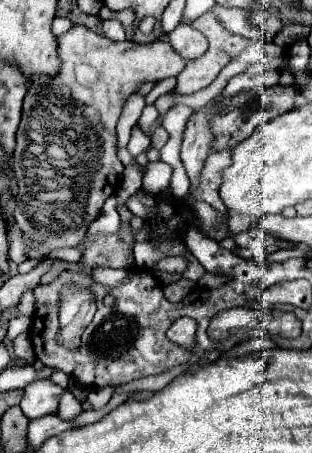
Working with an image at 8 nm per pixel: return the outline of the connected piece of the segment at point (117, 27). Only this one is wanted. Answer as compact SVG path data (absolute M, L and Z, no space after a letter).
M105 20L103 22L103 32L111 40L125 40L125 30L123 30L121 22L117 22L117 20Z

